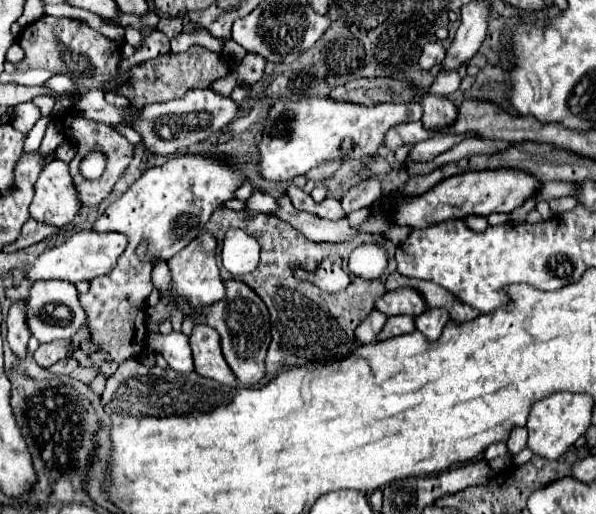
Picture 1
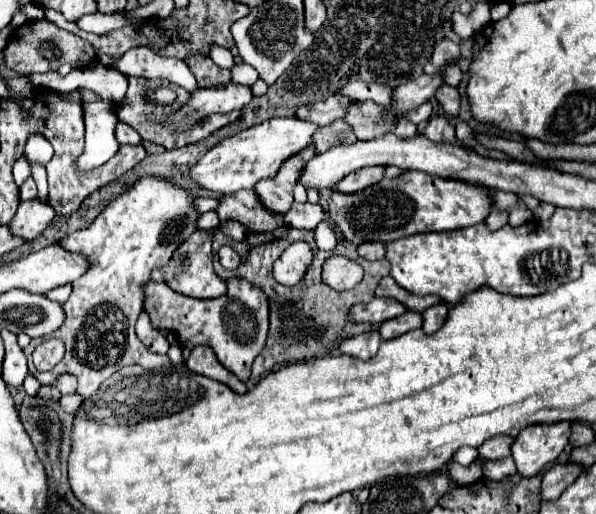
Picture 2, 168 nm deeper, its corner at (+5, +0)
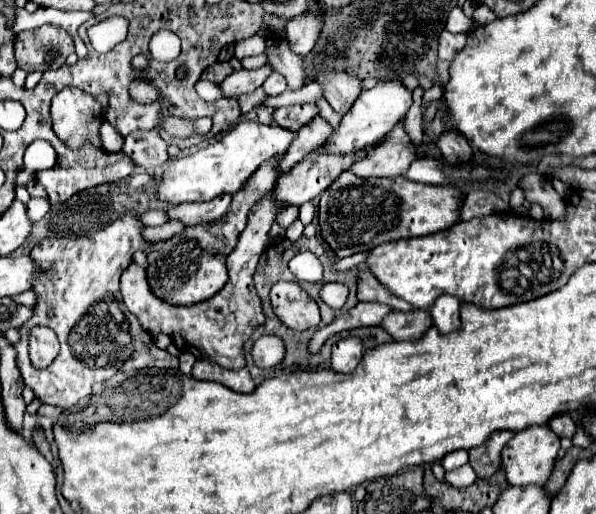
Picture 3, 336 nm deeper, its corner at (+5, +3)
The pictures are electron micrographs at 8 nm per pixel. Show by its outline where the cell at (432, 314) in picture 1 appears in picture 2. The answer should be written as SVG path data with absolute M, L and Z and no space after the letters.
M436 304L436 306L428 308L422 316L424 316L424 326L422 326L422 330L424 330L426 334L434 334L434 332L438 332L438 330L444 326L446 316L448 316L448 306L446 306L446 304Z

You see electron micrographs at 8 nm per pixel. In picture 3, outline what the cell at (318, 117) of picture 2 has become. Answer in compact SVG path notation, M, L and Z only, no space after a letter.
M292 105L292 107L278 107L274 111L274 121L284 129L298 131L316 115L318 115L316 105Z

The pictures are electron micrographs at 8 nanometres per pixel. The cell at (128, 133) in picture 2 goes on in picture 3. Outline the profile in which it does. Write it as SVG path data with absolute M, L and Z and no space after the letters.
M144 131L144 133L130 133L124 137L124 147L122 151L128 153L134 163L142 169L156 169L168 159L166 143L162 141L158 131Z

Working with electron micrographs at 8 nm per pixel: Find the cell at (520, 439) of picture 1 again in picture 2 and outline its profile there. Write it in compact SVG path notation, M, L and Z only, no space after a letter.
M494 436L490 440L486 440L484 444L480 444L478 448L478 456L484 460L498 460L498 458L506 458L510 456L508 448L512 444L510 436Z

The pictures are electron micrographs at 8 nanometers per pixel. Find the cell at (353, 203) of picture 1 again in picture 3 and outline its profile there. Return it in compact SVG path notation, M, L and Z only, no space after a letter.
M396 125L388 137L372 149L370 155L356 161L350 171L356 173L356 177L396 177L404 175L414 159L412 141L406 137L402 125Z

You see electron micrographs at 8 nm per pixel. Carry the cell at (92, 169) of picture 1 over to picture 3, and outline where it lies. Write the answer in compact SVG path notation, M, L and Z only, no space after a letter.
M102 121L100 125L100 139L102 139L104 151L120 151L124 145L124 139L120 137L120 133L116 133L116 129L112 129L112 125L108 125L106 121Z

